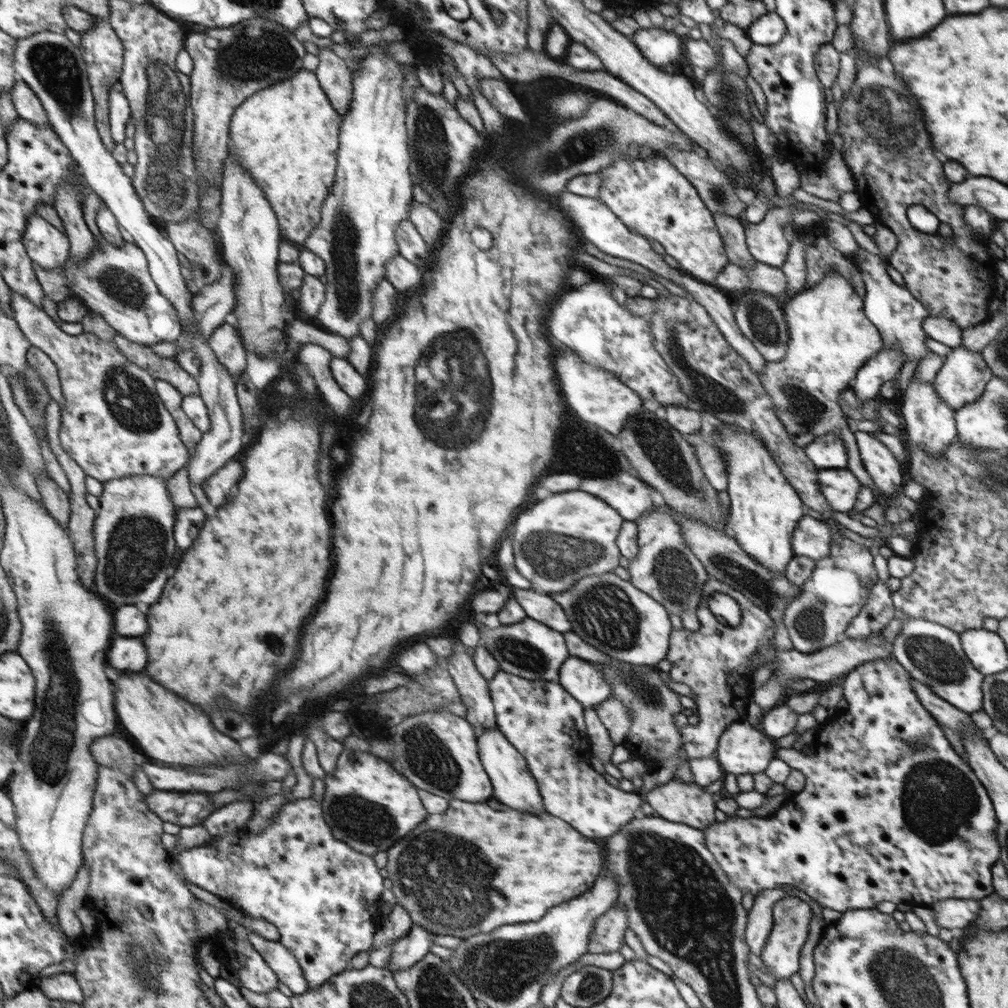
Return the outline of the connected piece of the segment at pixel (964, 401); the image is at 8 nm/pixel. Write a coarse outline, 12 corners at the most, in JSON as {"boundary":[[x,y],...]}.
{"boundary":[[960,345],[933,384],[958,411],[980,399],[993,377],[982,353]]}

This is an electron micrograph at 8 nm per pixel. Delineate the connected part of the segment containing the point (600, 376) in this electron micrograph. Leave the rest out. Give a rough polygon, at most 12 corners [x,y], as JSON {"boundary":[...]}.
{"boundary":[[557,348],[558,380],[582,420],[619,436],[643,408],[613,372]]}

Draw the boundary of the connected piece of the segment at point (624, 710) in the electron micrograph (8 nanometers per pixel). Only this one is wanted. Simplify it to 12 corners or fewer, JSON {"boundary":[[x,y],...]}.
{"boundary":[[616,697],[595,709],[616,745],[632,726],[630,709]]}

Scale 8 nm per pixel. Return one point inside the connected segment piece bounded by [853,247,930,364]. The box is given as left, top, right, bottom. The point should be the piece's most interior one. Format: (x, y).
(898, 316)

